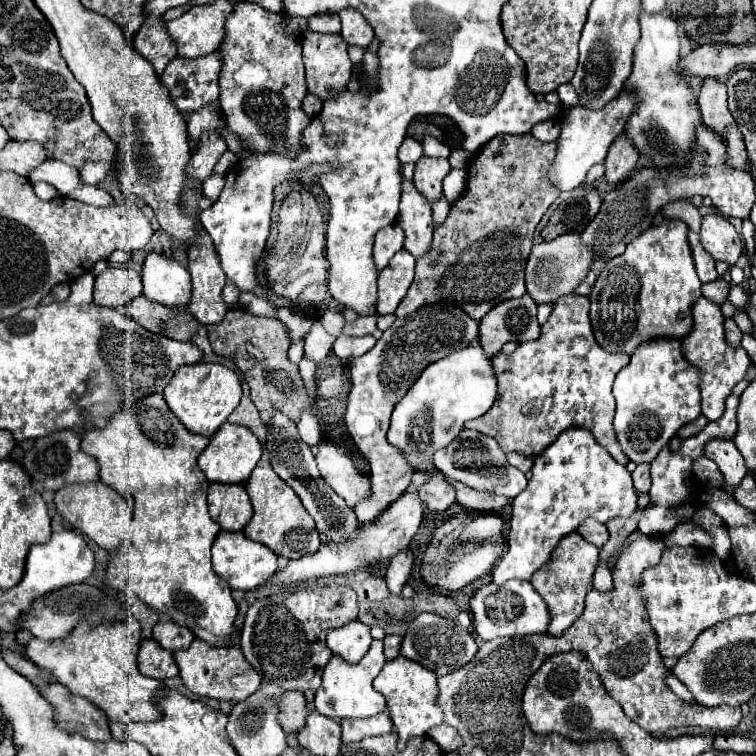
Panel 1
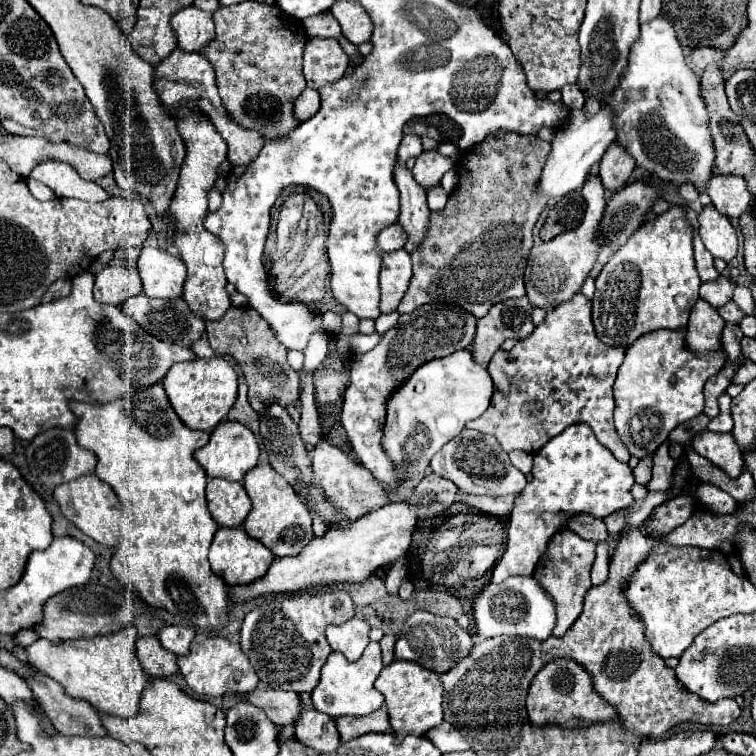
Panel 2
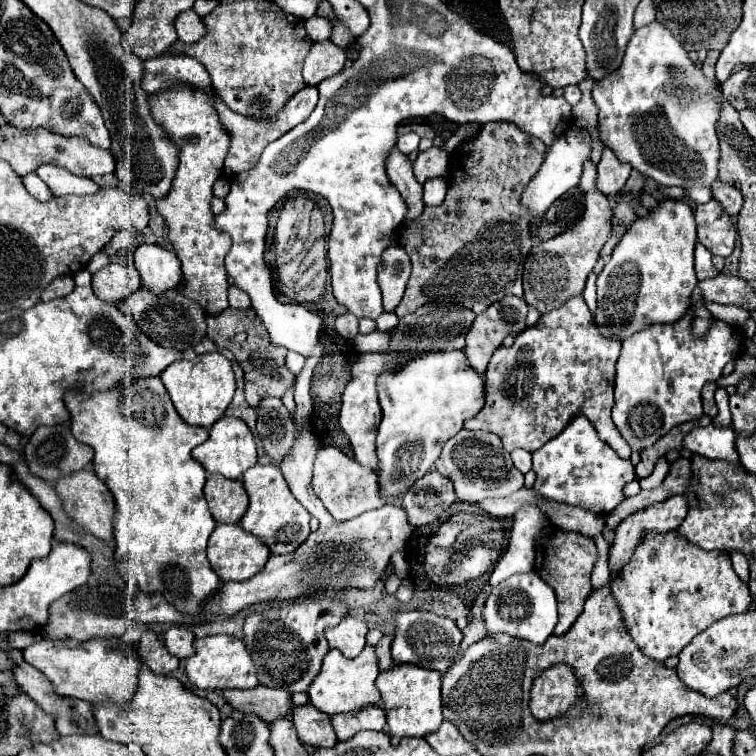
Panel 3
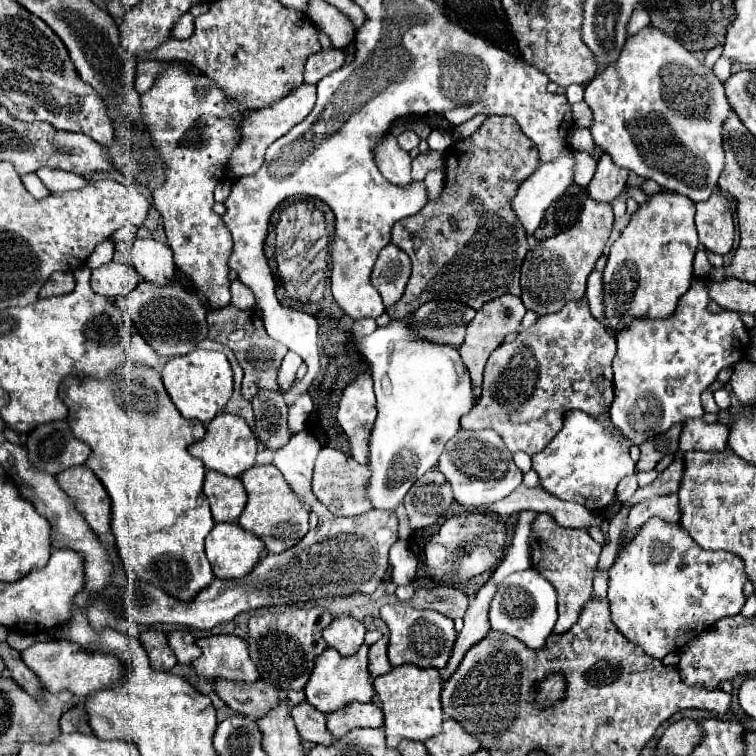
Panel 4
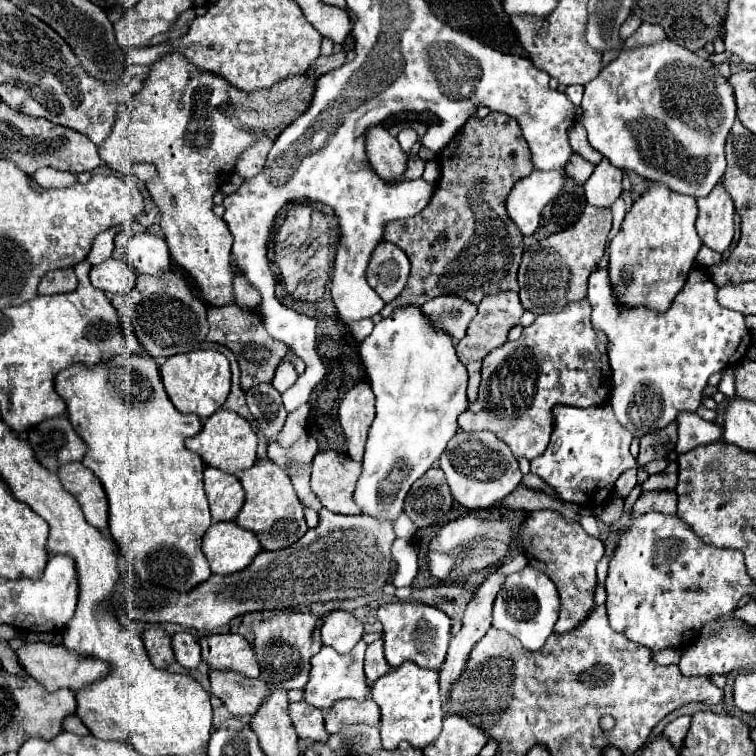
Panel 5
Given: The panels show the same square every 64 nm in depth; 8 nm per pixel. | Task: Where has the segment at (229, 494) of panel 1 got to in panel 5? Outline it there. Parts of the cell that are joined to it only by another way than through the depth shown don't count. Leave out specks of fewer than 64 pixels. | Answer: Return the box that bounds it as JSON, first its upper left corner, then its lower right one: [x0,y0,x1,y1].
[204,468,244,522]

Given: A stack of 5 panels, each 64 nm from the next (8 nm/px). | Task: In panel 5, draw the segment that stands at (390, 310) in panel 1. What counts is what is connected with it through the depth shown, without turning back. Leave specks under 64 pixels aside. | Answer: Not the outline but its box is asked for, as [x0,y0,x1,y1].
[366,242,410,302]

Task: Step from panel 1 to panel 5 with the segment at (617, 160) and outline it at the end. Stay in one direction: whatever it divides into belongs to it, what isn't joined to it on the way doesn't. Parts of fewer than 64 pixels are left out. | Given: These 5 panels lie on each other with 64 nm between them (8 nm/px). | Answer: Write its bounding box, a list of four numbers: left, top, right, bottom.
[584,158,622,208]

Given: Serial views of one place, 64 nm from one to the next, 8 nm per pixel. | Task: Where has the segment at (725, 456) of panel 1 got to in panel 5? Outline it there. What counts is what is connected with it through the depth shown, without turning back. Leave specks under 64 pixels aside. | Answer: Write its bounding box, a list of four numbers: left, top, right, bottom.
[676,412,722,452]

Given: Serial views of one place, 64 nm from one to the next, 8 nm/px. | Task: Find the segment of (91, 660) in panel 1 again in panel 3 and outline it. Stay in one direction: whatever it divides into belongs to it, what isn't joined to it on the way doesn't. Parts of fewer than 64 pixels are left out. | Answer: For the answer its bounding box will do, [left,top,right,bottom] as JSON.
[24,638,138,704]

